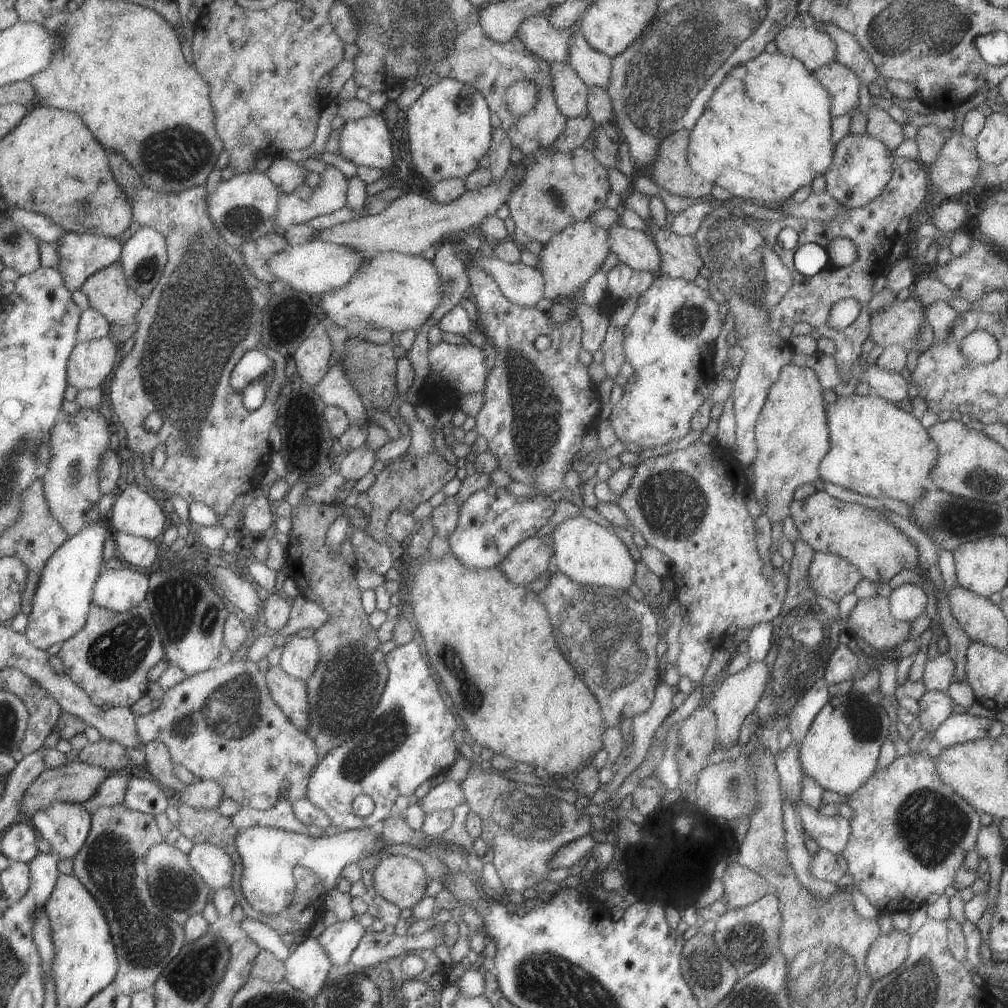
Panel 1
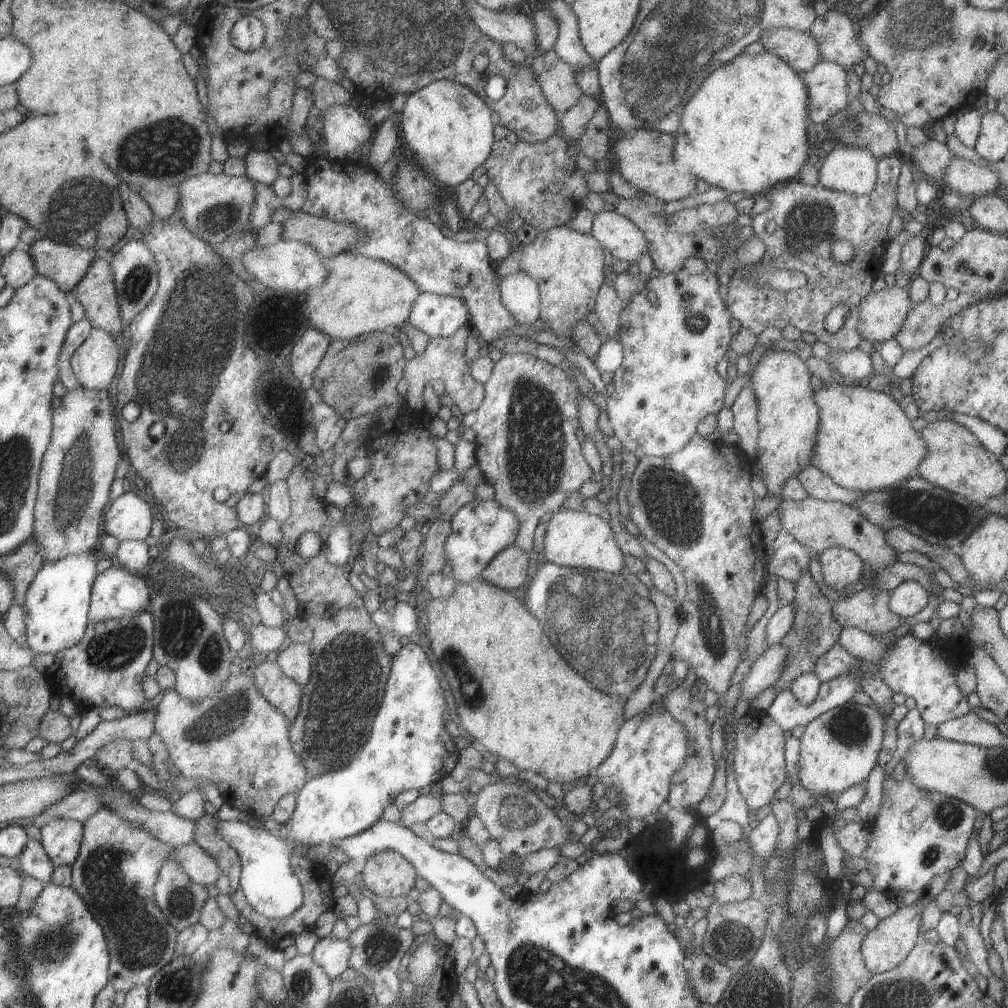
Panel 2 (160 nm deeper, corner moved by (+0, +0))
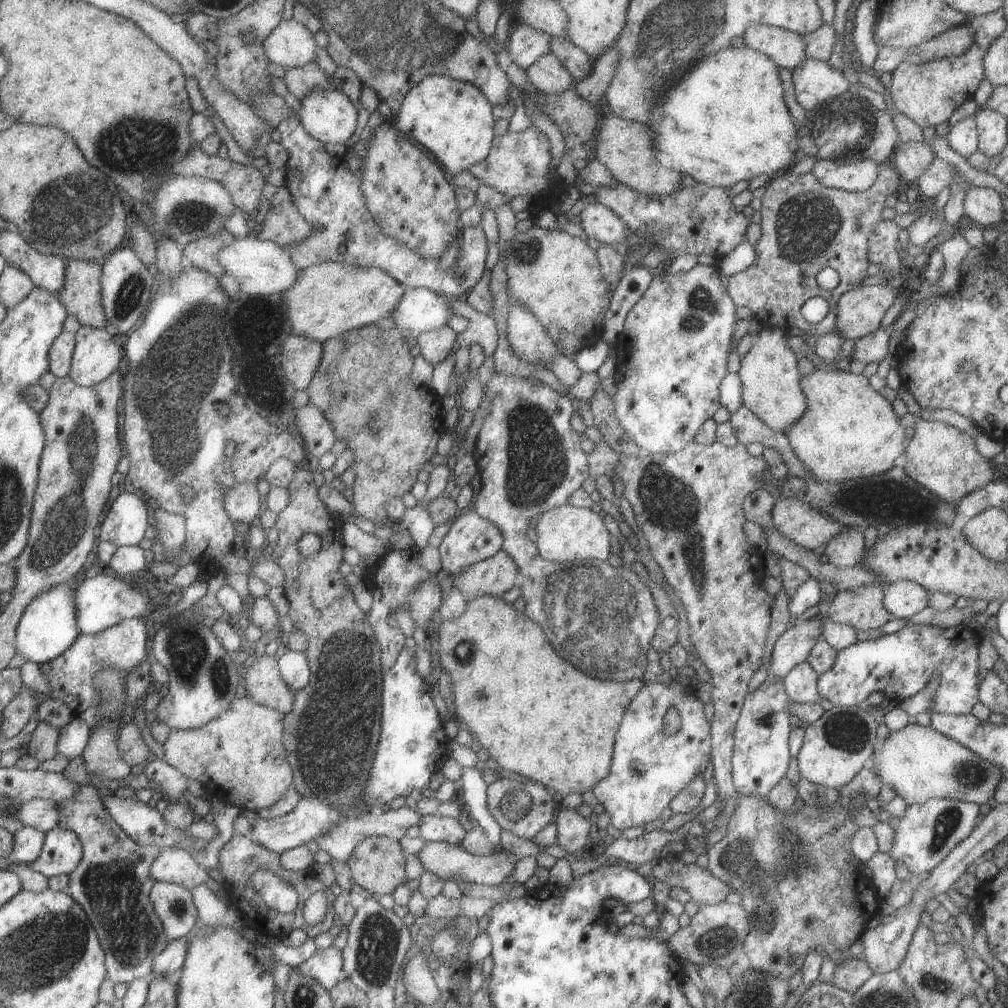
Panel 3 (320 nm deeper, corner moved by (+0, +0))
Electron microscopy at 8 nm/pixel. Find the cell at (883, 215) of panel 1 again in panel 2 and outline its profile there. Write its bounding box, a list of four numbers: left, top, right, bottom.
[724,156,901,352]

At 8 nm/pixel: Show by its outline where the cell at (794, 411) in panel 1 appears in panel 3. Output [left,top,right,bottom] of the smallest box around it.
[738,325,807,435]

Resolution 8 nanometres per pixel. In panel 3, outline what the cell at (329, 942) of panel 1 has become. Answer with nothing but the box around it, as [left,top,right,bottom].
[298,946,346,991]

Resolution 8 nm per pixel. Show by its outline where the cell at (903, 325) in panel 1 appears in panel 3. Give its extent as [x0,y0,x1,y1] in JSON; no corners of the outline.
[835,284,901,340]

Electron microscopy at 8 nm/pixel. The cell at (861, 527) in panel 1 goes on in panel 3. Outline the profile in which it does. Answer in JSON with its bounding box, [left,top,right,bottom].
[771,497,845,551]

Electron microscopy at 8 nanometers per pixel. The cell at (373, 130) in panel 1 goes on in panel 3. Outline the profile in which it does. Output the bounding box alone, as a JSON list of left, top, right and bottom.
[297,89,357,144]

